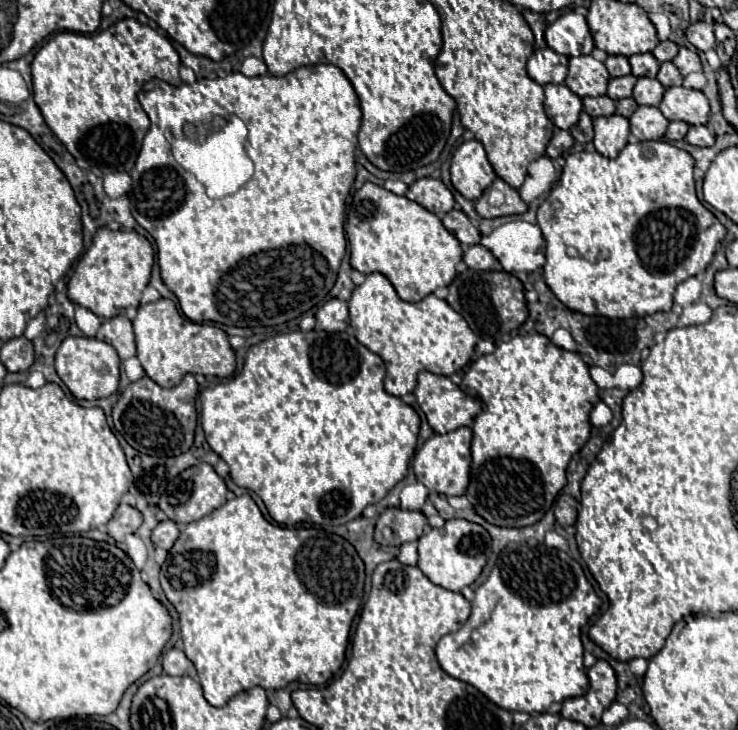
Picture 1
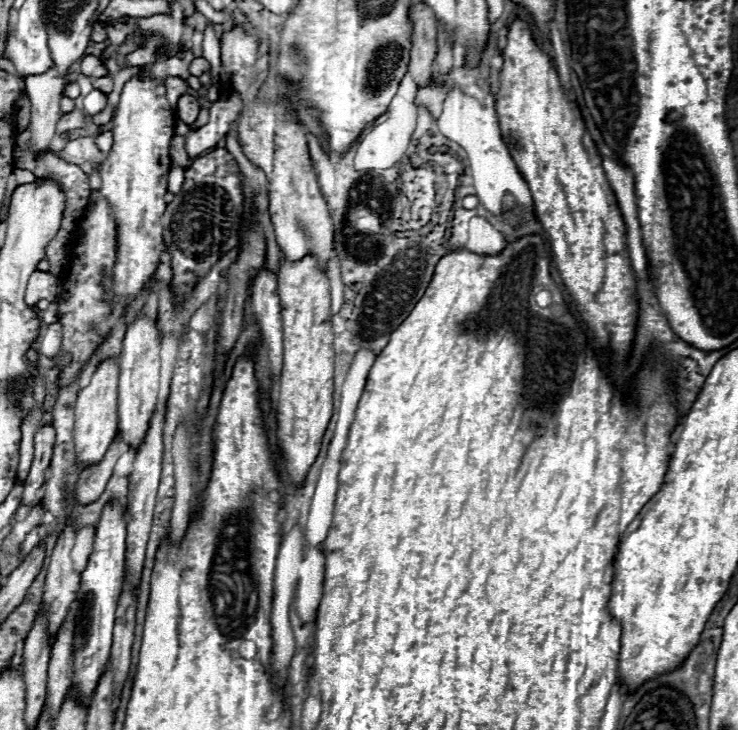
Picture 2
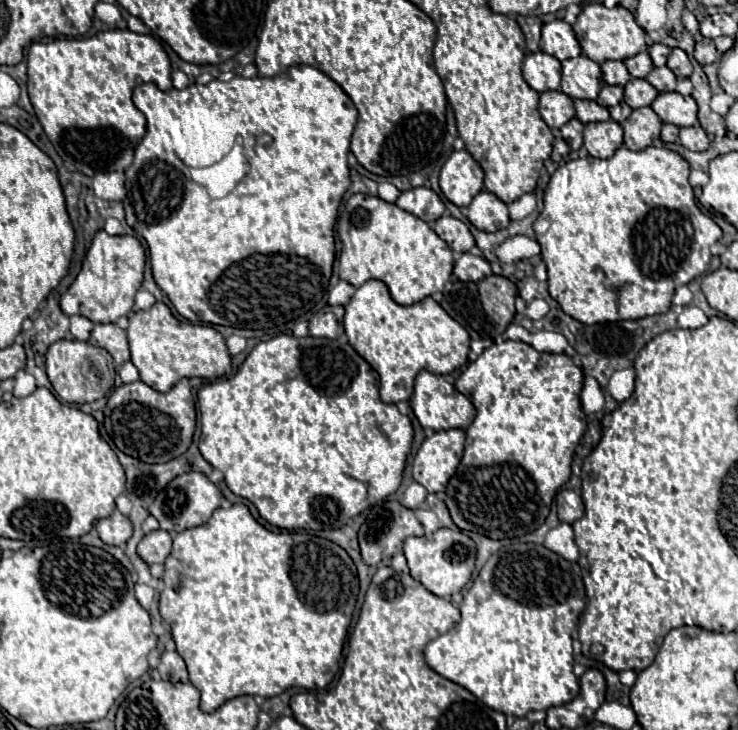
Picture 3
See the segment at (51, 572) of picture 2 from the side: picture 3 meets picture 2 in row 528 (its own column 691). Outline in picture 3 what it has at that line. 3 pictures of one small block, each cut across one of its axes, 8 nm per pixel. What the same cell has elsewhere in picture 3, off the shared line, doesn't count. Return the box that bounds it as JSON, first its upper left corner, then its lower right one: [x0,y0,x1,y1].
[666,48,692,78]

